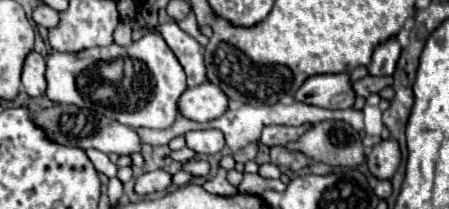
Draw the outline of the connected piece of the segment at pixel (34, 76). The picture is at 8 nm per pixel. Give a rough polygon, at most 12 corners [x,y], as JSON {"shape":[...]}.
{"shape":[[29,52],[21,84],[29,96],[45,94],[45,58]]}

